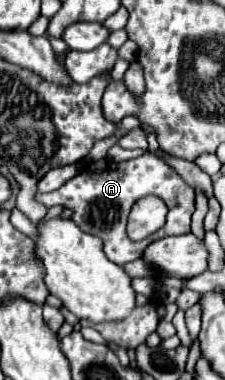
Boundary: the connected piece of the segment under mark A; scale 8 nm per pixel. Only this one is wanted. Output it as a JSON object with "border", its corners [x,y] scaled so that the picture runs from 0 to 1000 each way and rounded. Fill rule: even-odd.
{"border":[[[644,397],[609,418],[573,418],[547,429],[511,429],[484,418],[413,424],[369,450],[351,450],[333,466],[316,466],[280,492],[227,508],[164,508],[156,524],[191,534],[209,550],[244,539],[316,550],[324,555],[316,582],[360,608],[440,624],[458,634],[467,671],[520,697],[556,697],[573,687],[618,682],[636,655],[671,634],[698,634],[742,618],[840,613],[849,566],[867,555],[867,503],[840,497],[840,487],[822,487],[822,476],[804,476],[804,466],[787,466],[787,455],[769,455],[769,445],[733,434],[733,424],[716,424],[698,408],[662,397]],[[653,513],[698,513],[707,524],[733,529],[751,550],[742,582],[716,603],[698,603],[680,618],[644,624],[636,634],[582,634],[564,618],[564,576],[573,576],[582,545],[609,524],[653,518]]]}

